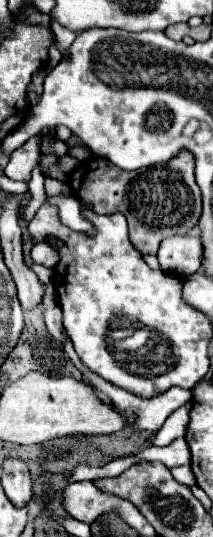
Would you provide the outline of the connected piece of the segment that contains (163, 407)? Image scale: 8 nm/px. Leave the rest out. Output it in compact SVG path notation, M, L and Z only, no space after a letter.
M81 366L81 372L93 386L97 386L107 396L111 396L113 406L117 406L117 410L133 416L131 426L137 432L143 432L143 430L157 432L171 412L175 412L177 408L181 408L183 404L187 404L191 400L191 390L183 390L177 386L169 388L167 392L163 392L155 398L139 398L139 396L125 392L123 388L117 388L117 386L105 382L97 374L89 372L85 366Z

